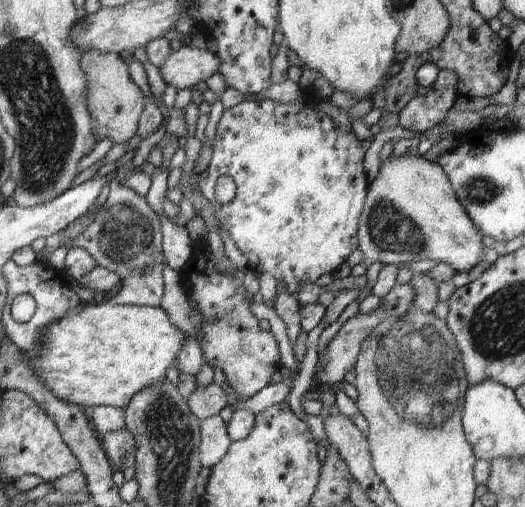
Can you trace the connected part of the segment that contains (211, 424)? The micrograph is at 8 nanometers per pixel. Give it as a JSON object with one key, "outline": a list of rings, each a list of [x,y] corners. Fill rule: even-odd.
{"outline":[[[210,416],[200,423],[198,456],[202,467],[212,469],[228,452],[232,441],[226,426],[220,416]]]}

